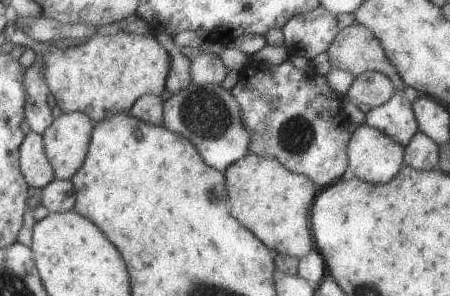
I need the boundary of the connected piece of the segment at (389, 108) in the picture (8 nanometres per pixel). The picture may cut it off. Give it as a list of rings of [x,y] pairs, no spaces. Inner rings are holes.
[[[397,91],[384,105],[372,107],[368,111],[366,124],[382,131],[382,133],[386,133],[394,142],[397,142],[404,148],[410,144],[412,137],[419,132],[418,121],[416,121],[411,102],[403,97],[402,92]]]

